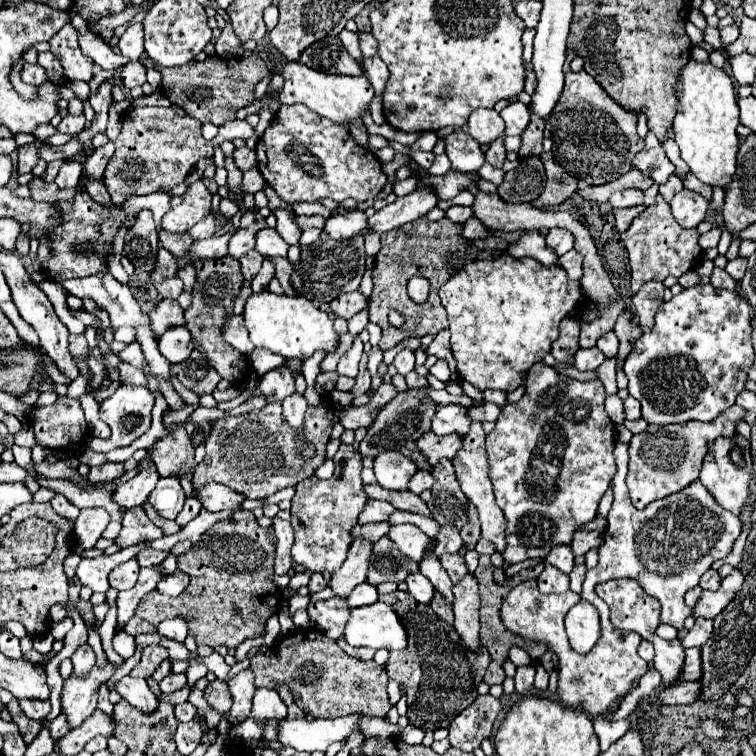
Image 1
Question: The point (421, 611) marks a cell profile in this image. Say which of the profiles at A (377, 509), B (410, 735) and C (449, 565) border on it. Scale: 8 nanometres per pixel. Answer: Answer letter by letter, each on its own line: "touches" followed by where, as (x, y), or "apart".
A: apart
B: touches (417, 726)
C: apart

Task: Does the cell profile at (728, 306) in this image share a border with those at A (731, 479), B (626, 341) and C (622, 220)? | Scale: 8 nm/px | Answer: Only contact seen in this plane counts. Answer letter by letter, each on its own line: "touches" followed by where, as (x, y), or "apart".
A: apart
B: touches (631, 349)
C: apart

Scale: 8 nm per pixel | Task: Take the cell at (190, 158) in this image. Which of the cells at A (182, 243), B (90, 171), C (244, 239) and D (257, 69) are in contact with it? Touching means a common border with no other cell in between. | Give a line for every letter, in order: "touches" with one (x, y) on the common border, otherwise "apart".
A: apart
B: touches (108, 161)
C: apart
D: touches (194, 118)

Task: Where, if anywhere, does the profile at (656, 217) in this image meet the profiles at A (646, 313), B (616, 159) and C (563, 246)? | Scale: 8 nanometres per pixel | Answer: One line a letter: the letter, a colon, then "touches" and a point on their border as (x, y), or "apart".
A: touches (647, 282)
B: apart
C: apart

